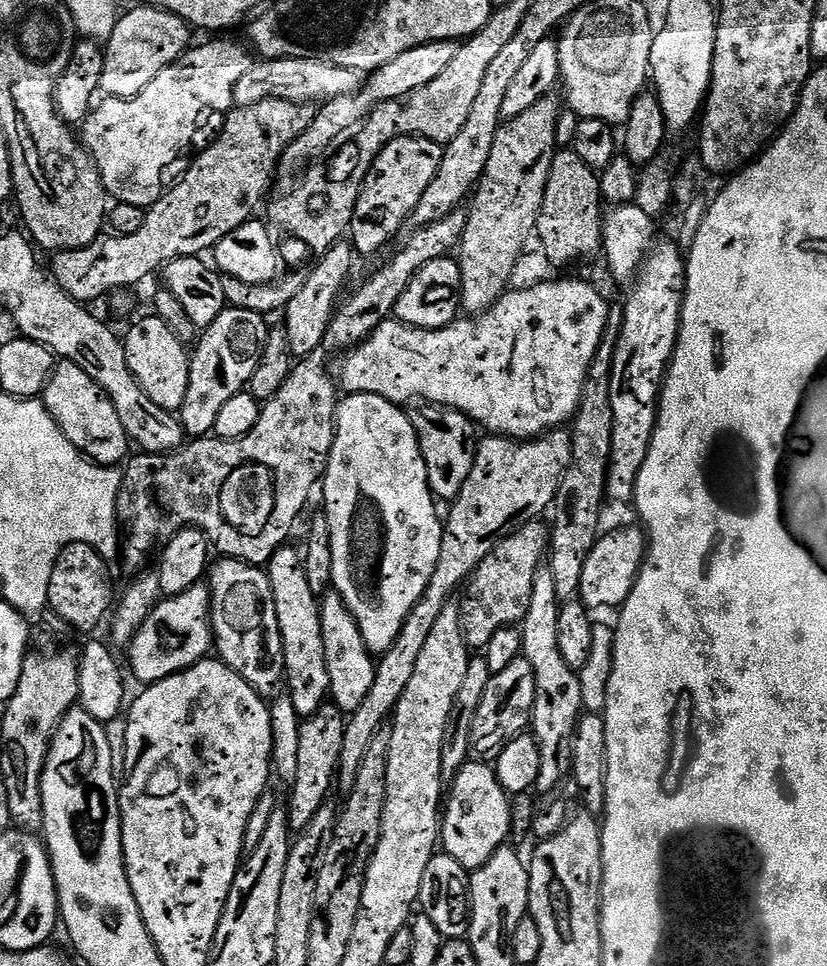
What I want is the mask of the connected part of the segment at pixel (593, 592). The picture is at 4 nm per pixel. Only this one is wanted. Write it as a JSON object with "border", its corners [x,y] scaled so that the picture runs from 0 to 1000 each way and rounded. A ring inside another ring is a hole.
{"border":[[[773,543],[752,545],[738,551],[732,550],[721,559],[718,568],[709,578],[698,613],[700,622],[713,631],[719,629],[741,629],[742,631],[751,628],[764,614],[765,605],[779,584],[781,571],[782,556]]]}

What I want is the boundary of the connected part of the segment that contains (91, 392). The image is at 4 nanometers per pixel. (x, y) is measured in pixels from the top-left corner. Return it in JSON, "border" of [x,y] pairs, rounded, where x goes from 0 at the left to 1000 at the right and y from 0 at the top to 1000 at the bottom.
{"border":[[[73,373],[63,382],[63,389],[52,404],[51,413],[75,449],[80,449],[88,462],[108,476],[127,482],[140,482],[156,471],[155,446],[148,441],[148,433],[143,433],[143,424],[138,424],[131,411],[122,407],[114,391],[109,391],[109,387],[99,383],[99,379]]]}

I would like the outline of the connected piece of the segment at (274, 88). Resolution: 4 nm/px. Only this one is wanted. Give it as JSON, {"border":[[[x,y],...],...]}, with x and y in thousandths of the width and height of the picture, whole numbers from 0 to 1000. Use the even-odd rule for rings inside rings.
{"border":[[[334,61],[313,63],[307,73],[294,79],[284,89],[282,107],[287,111],[307,109],[319,104],[356,105],[358,107],[395,106],[406,100],[424,99],[444,86],[444,76],[405,69],[392,62]]]}

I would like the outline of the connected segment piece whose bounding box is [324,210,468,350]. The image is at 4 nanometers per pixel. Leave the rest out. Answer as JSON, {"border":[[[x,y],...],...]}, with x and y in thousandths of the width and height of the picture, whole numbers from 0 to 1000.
{"border":[[[553,217],[539,222],[539,226],[503,236],[499,239],[499,244],[426,307],[422,305],[407,318],[399,337],[394,342],[392,356],[395,359],[424,362],[432,356],[437,356],[449,344],[457,342],[461,333],[470,330],[478,324],[481,308],[486,308],[486,304],[491,304],[491,300],[496,296],[496,292],[505,284],[505,280],[510,280],[510,275],[515,275],[515,271],[536,269],[555,258],[556,247],[563,238],[565,229],[565,218]]]}

